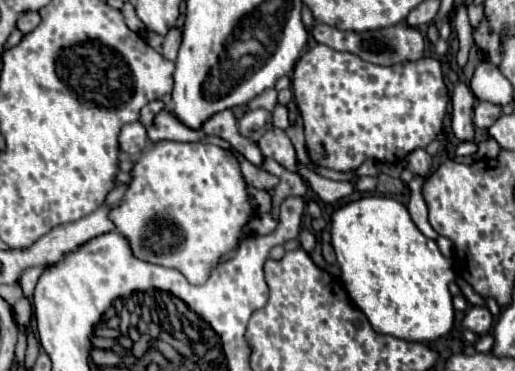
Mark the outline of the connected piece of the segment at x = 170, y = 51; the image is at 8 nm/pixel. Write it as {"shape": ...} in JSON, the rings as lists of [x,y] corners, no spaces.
{"shape":[[[171,28],[165,36],[165,42],[163,42],[163,56],[167,60],[175,60],[177,58],[177,52],[179,52],[179,46],[181,46],[181,28]]]}

